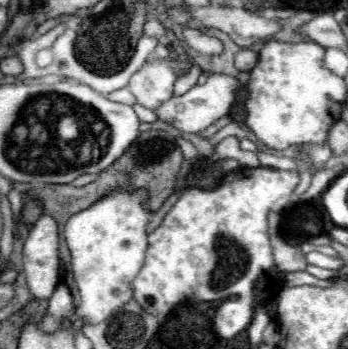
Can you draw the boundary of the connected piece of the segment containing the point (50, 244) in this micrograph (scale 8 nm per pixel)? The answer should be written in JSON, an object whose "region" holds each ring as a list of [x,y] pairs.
{"region":[[[47,214],[35,222],[25,240],[23,272],[29,292],[37,300],[49,300],[59,282],[59,232]]]}

